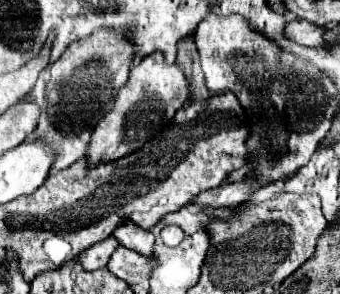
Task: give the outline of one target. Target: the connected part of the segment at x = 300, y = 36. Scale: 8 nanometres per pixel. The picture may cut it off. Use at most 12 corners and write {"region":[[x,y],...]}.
{"region":[[290,21],[284,37],[302,47],[320,47],[324,27]]}

